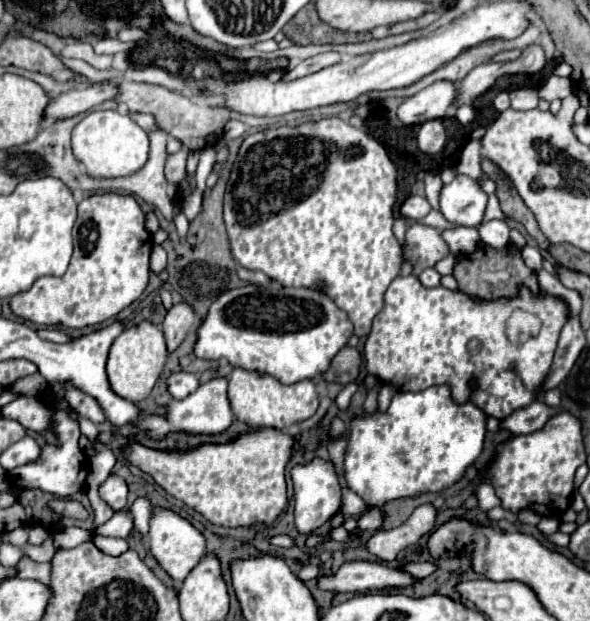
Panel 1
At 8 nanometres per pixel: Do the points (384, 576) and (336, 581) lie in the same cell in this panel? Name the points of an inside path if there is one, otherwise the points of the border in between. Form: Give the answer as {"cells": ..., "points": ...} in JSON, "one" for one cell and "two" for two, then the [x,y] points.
{"cells":"one","points":[[348,582]]}

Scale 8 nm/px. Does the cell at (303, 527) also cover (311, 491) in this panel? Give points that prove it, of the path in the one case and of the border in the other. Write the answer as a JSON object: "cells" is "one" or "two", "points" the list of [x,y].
{"cells":"one","points":[[309,510]]}

